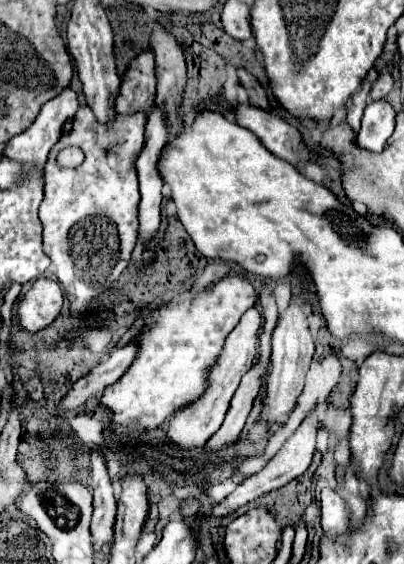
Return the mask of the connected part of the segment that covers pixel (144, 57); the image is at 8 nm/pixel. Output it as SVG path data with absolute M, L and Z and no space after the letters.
M150 51L138 55L126 77L120 85L120 95L116 99L116 109L124 115L132 115L138 111L152 111L156 95L156 77L154 77L154 57Z

